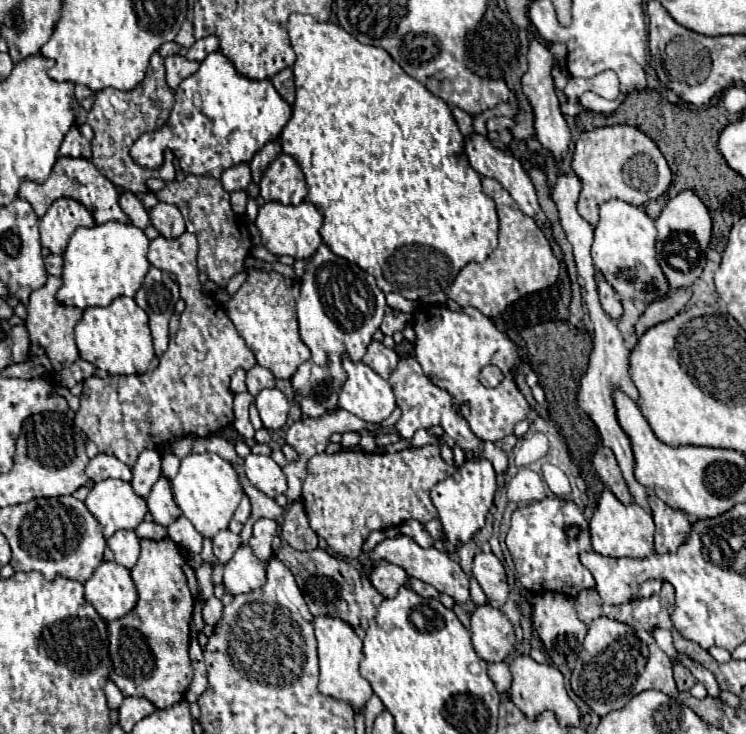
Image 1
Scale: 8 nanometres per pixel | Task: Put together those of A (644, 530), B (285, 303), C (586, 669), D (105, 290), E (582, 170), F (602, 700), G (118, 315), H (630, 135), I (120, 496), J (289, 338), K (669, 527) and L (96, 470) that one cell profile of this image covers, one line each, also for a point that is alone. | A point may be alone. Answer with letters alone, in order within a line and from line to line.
A
B J
C F
D
E H
G
I
K
L

